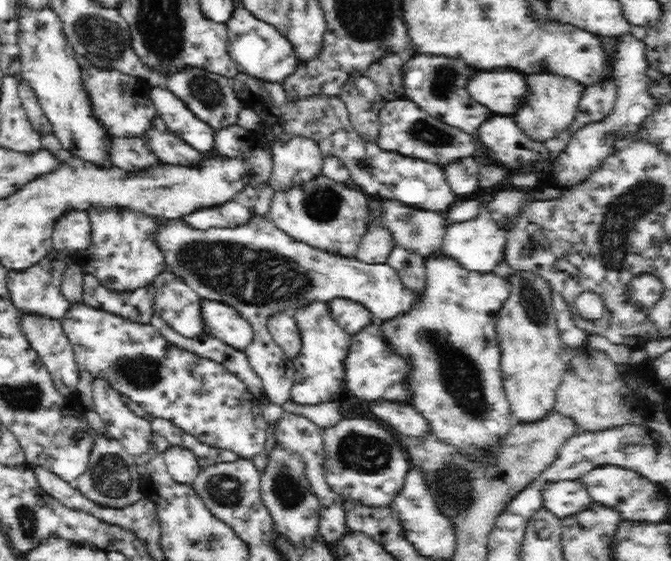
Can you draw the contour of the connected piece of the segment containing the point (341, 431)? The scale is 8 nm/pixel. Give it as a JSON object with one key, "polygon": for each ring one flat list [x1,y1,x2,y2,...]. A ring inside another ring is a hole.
{"polygon":[[358,416,342,419,336,426,325,429,324,441,325,475,334,492,342,495,344,500,358,500,370,507,392,505,413,467,399,433,378,417]]}

